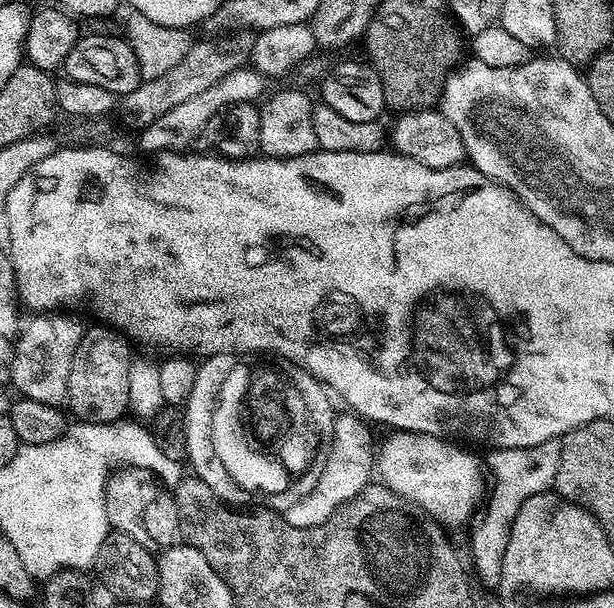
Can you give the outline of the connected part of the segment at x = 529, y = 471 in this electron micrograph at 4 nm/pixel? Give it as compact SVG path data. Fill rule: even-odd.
M554 438L526 448L498 448L492 453L493 457L487 460L491 469L491 493L483 510L485 517L473 532L474 569L472 568L476 583L478 580L479 583L486 584L489 587L486 589L500 589L503 578L503 556L507 554L507 542L511 538L515 514L519 514L519 506L523 506L527 498L540 492L550 491L556 485L560 453L561 441Z

